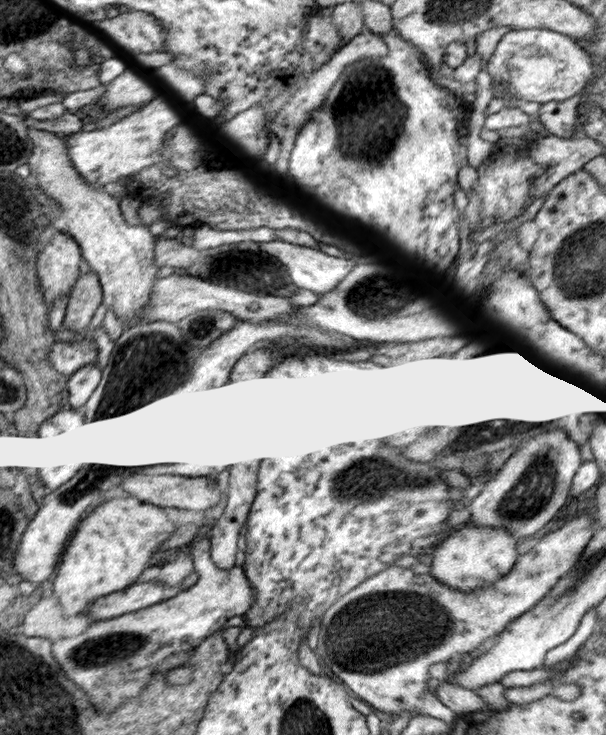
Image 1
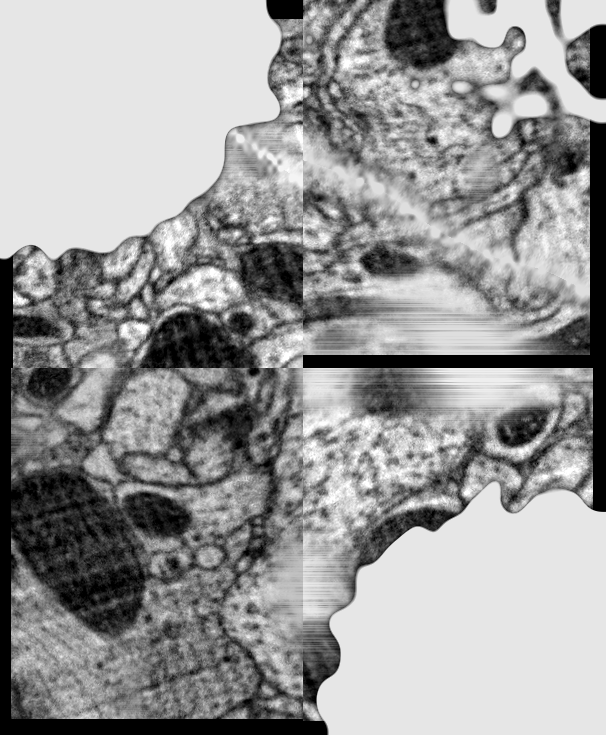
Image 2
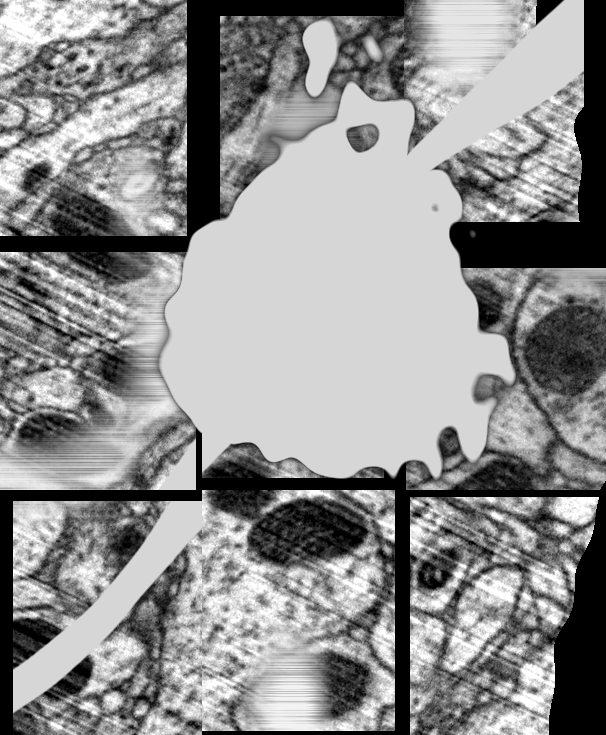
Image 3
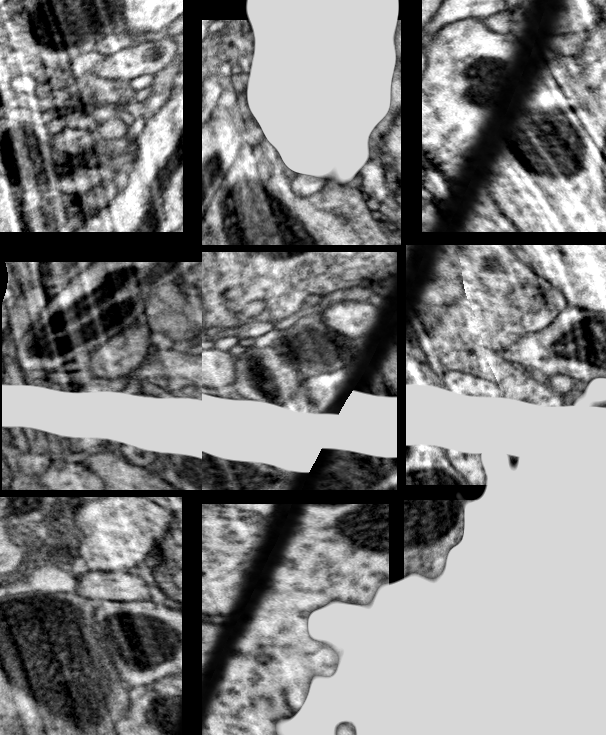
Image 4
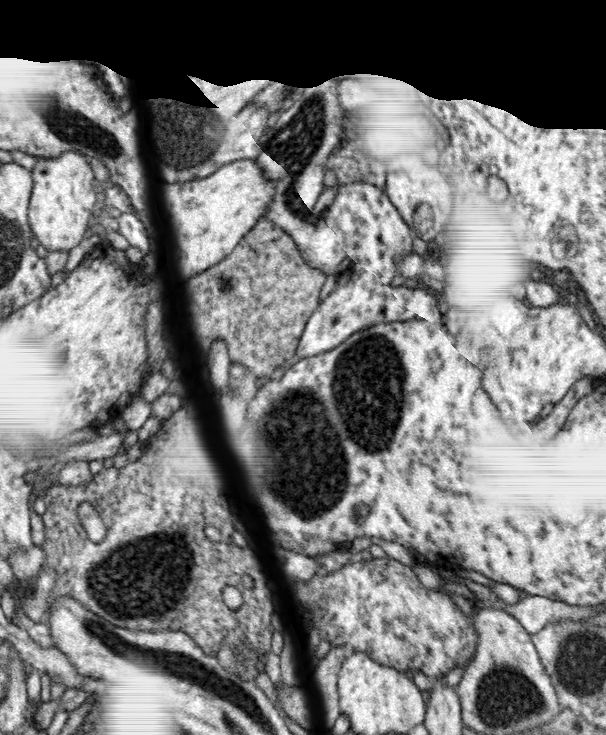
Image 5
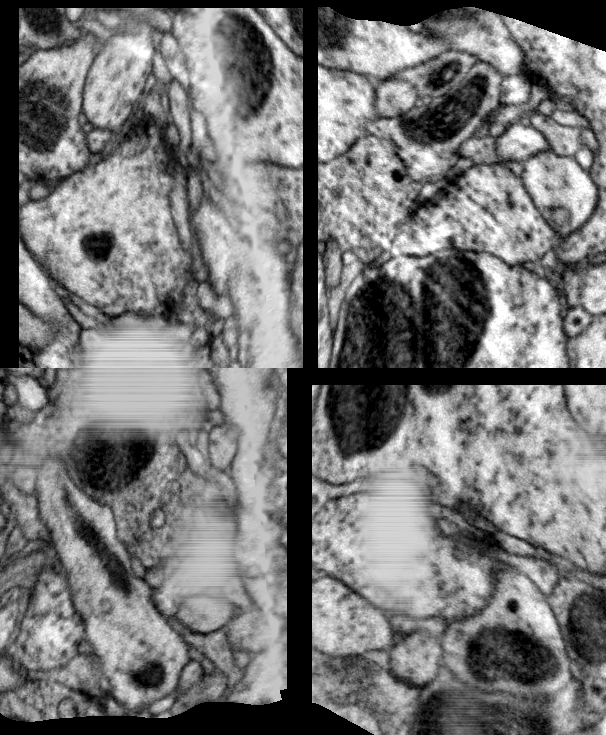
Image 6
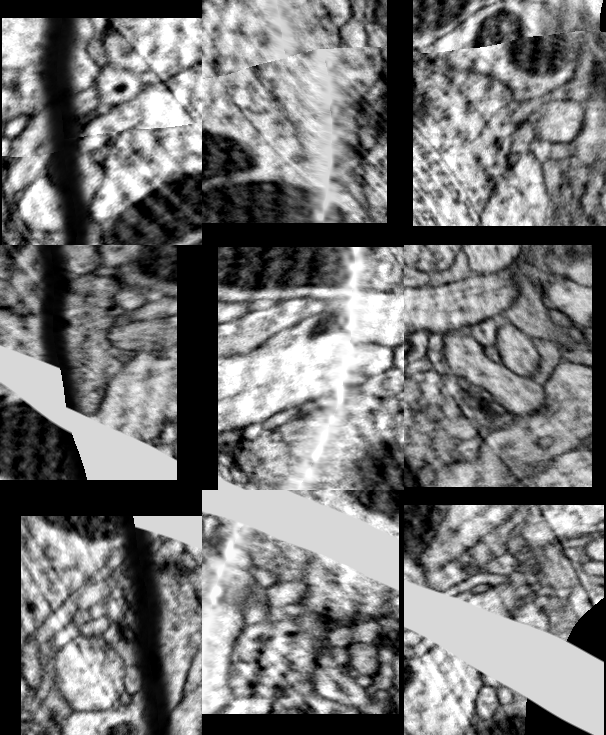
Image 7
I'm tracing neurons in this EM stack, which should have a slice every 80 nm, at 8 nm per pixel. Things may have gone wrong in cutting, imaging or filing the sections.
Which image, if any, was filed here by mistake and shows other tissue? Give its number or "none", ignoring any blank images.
none

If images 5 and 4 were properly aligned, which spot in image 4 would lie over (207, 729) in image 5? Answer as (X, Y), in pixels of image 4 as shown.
(98, 276)

